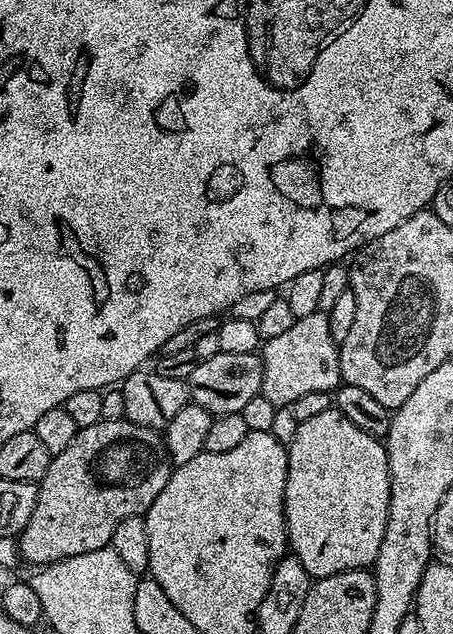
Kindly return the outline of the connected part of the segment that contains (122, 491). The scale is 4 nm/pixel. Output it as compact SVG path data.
M126 418L119 421L102 419L100 423L80 428L75 441L71 441L63 453L50 458L47 473L37 489L35 513L31 513L31 521L27 521L19 536L20 558L40 569L67 557L79 557L79 553L95 553L95 549L109 546L119 521L144 515L151 501L163 493L170 470L169 451L160 430L140 427Z

